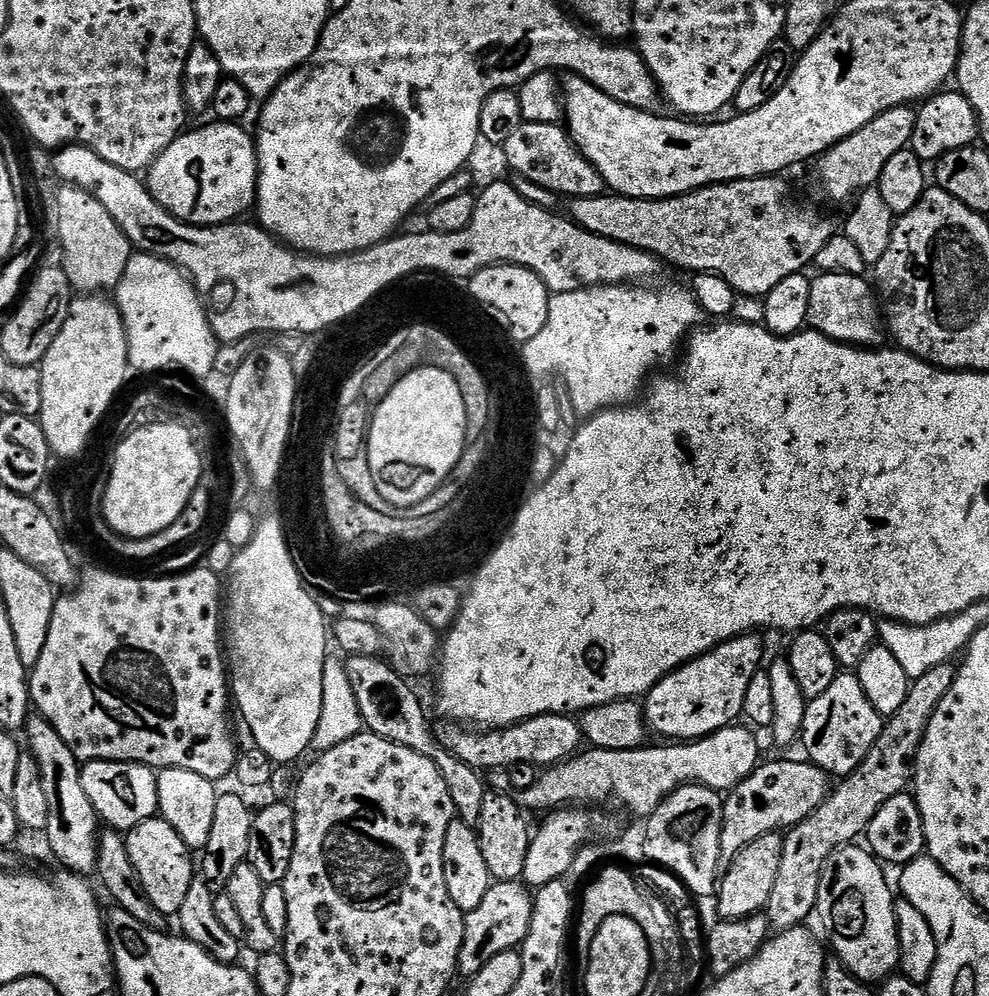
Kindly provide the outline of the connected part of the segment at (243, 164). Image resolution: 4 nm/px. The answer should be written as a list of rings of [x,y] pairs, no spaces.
[[[211,122],[205,128],[185,130],[180,137],[152,163],[146,173],[148,191],[174,218],[185,220],[187,224],[211,226],[213,224],[230,224],[241,219],[244,211],[251,209],[256,202],[256,183],[260,167],[256,157],[256,141],[251,131],[240,128],[239,123],[225,124]]]

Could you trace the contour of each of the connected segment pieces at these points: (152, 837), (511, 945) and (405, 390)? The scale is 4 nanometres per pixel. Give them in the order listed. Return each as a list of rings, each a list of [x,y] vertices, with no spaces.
[[[153,818],[134,826],[126,834],[130,862],[134,862],[134,870],[138,870],[138,878],[142,886],[146,886],[146,894],[150,894],[150,902],[160,913],[169,918],[176,918],[182,910],[194,879],[192,857],[194,852],[188,848],[178,832],[170,826],[170,822]]]
[[[501,880],[486,890],[482,903],[464,917],[464,945],[458,954],[461,977],[471,978],[482,970],[482,966],[486,966],[486,962],[490,962],[490,958],[519,949],[530,930],[533,899],[528,885],[520,880]]]
[[[419,368],[398,382],[398,386],[388,389],[386,398],[375,405],[372,429],[367,429],[368,461],[378,486],[378,494],[386,498],[397,510],[407,510],[430,498],[434,490],[446,482],[454,466],[464,456],[468,432],[470,433],[470,405],[462,398],[458,382],[437,368]]]

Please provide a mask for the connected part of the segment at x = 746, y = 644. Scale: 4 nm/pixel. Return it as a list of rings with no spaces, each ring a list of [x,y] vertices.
[[[756,634],[736,636],[705,656],[699,656],[676,668],[668,676],[663,676],[649,690],[642,704],[649,729],[655,735],[657,732],[660,738],[687,742],[701,740],[703,736],[710,736],[720,728],[727,728],[739,721],[736,719],[741,719],[744,711],[750,678],[754,678],[754,674],[761,671],[765,663],[764,644],[758,637]]]

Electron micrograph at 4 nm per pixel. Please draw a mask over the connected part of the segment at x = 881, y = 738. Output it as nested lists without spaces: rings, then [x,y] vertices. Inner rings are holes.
[[[949,662],[934,666],[923,676],[913,679],[906,700],[898,712],[884,720],[884,728],[878,734],[874,746],[870,746],[870,754],[866,754],[863,762],[849,776],[837,783],[840,784],[837,788],[835,785],[831,789],[818,810],[811,812],[800,824],[787,829],[778,878],[775,879],[774,890],[766,907],[769,925],[777,933],[801,927],[808,922],[804,920],[813,919],[818,902],[819,880],[829,858],[844,845],[859,841],[867,833],[874,814],[882,810],[882,802],[890,802],[894,794],[905,791],[913,783],[918,750],[934,710],[938,710],[942,698],[946,698],[954,686],[957,671],[957,665]]]

